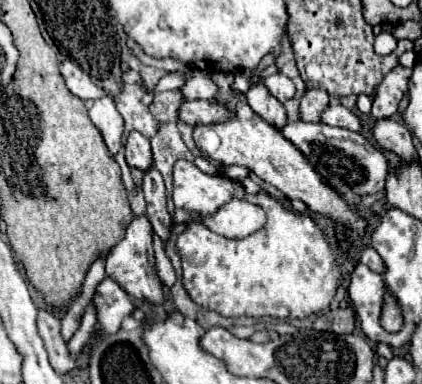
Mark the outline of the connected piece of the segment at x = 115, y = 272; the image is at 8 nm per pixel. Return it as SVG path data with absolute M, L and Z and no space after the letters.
M147 216L135 218L127 232L125 238L111 248L107 254L107 264L105 272L109 278L113 278L133 300L147 300L151 304L161 304L163 302L163 292L161 292L161 280L157 276L157 270L153 266L153 240L151 240L151 222Z

